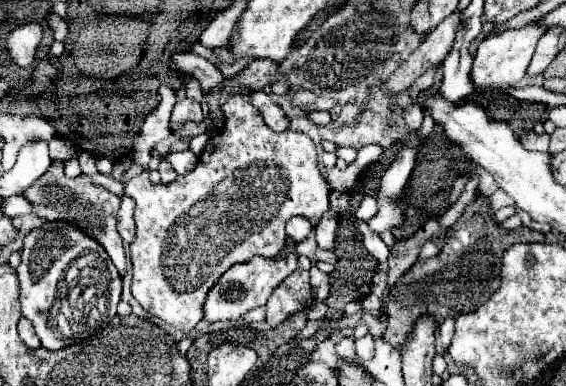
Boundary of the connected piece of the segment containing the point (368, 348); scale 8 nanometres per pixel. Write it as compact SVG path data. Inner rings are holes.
M364 335L362 339L356 341L356 353L364 361L368 361L368 359L374 357L374 341L372 341L372 335Z

